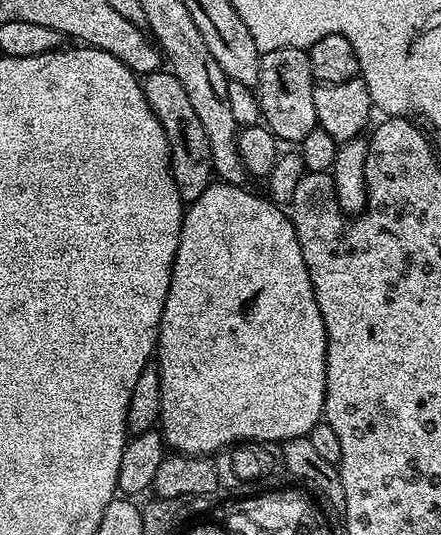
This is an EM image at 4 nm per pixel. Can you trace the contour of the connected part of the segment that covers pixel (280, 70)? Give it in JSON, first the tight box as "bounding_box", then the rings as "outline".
{"bounding_box":[258,47,318,143],"outline":[[[280,47],[260,56],[258,76],[258,106],[262,108],[261,120],[279,142],[301,143],[308,131],[316,128],[318,120],[312,103],[316,82],[311,73],[310,54],[305,49]]]}

